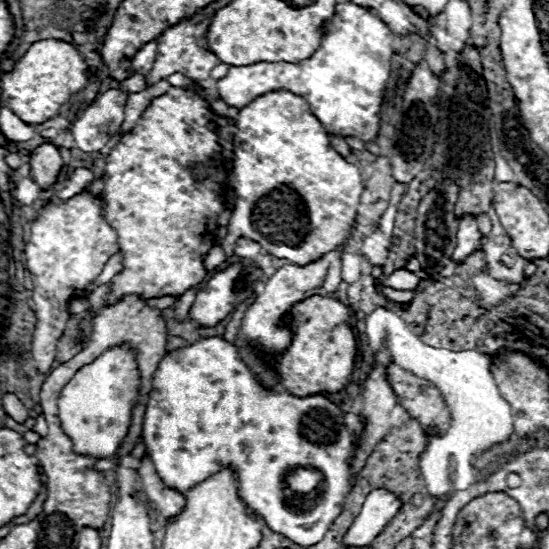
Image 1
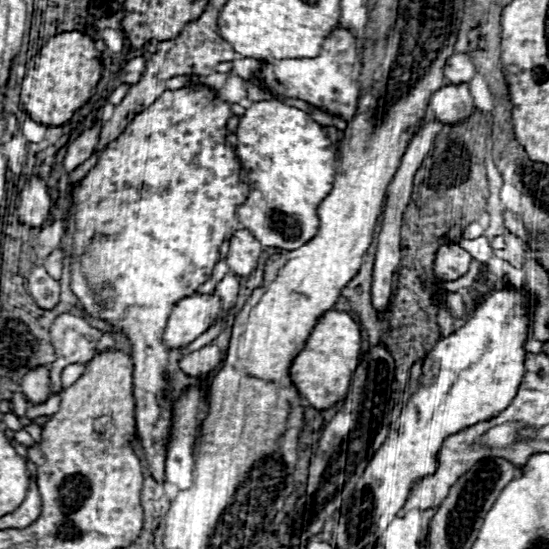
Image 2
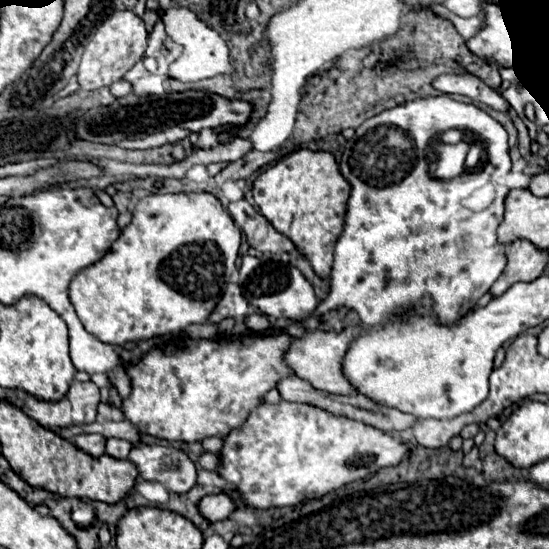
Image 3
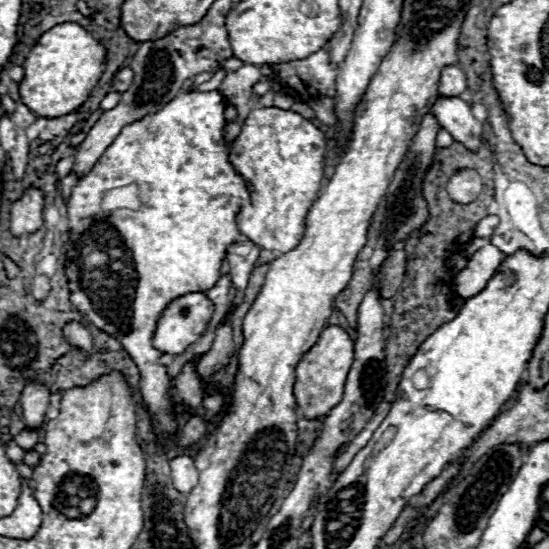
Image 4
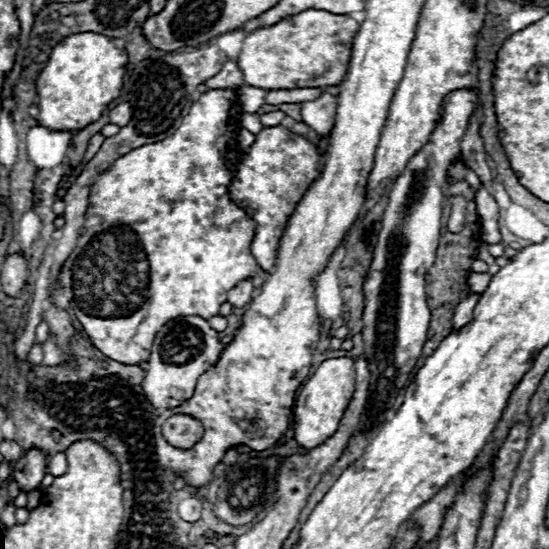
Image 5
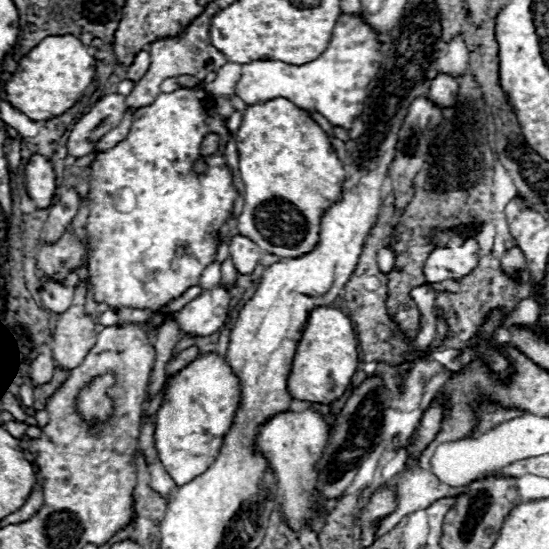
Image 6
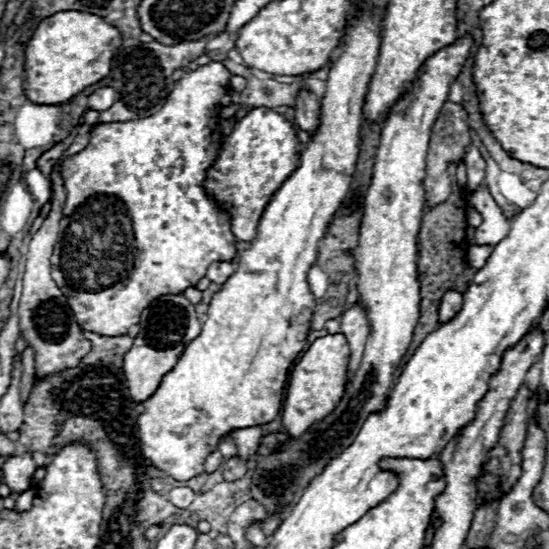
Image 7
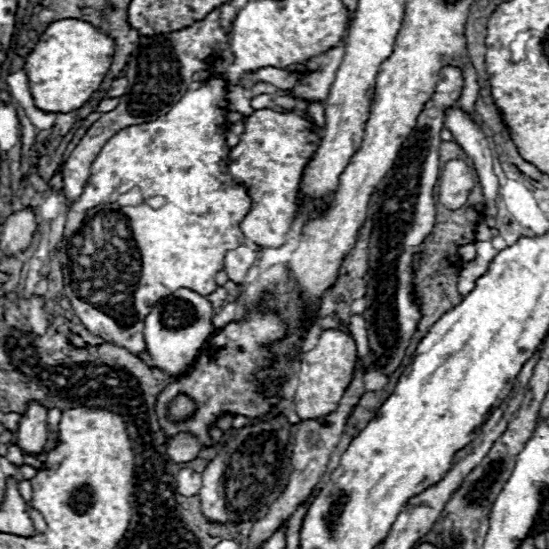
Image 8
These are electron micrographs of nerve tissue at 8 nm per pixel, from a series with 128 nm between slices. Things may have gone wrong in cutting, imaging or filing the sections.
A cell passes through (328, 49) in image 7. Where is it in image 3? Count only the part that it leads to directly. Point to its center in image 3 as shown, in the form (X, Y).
(25, 344)

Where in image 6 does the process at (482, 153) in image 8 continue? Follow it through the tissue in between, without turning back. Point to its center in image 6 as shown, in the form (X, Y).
(444, 89)

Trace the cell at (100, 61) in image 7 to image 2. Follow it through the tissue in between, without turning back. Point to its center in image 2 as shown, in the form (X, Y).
(60, 81)

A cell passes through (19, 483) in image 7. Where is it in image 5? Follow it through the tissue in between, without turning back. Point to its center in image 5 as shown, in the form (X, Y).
(30, 472)

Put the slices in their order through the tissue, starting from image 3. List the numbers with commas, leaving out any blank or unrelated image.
3, 1, 6, 2, 4, 8, 5, 7

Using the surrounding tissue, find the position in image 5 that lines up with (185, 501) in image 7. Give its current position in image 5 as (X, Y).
(192, 519)

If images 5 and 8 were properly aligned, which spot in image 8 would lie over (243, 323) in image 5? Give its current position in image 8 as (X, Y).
(237, 296)

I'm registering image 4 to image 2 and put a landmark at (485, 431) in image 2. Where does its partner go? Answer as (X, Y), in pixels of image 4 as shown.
(489, 432)

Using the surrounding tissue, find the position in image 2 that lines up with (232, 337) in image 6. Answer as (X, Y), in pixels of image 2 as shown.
(228, 336)

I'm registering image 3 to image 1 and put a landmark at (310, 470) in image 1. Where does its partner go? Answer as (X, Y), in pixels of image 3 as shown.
(431, 153)

